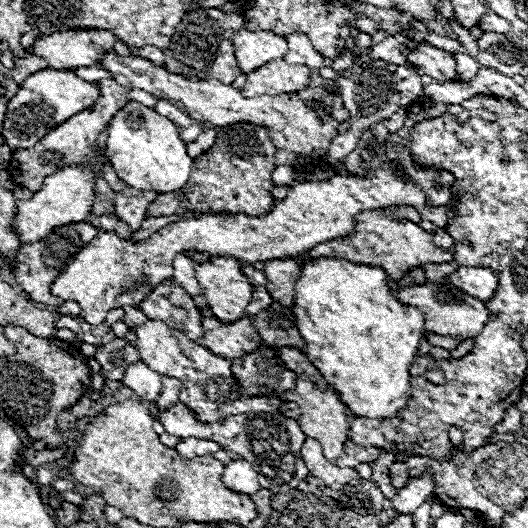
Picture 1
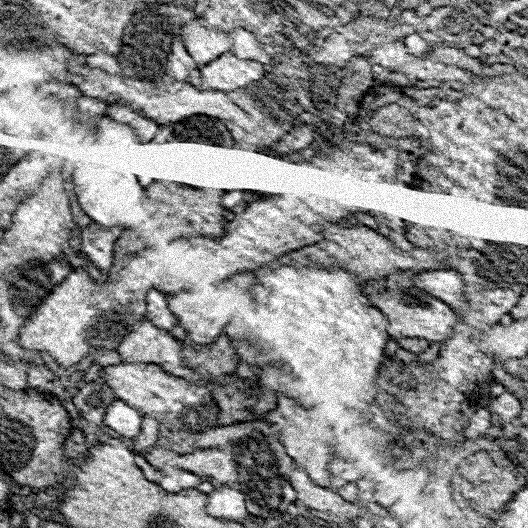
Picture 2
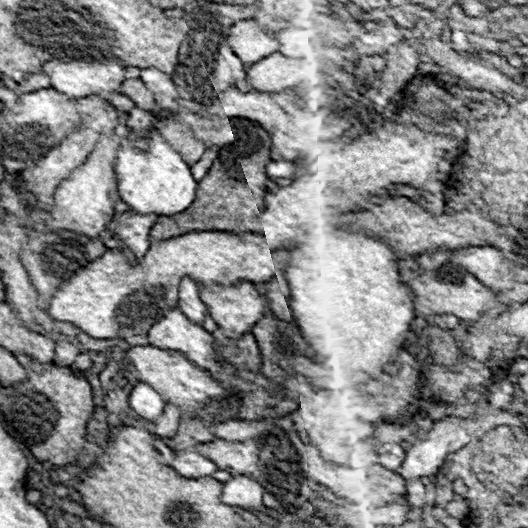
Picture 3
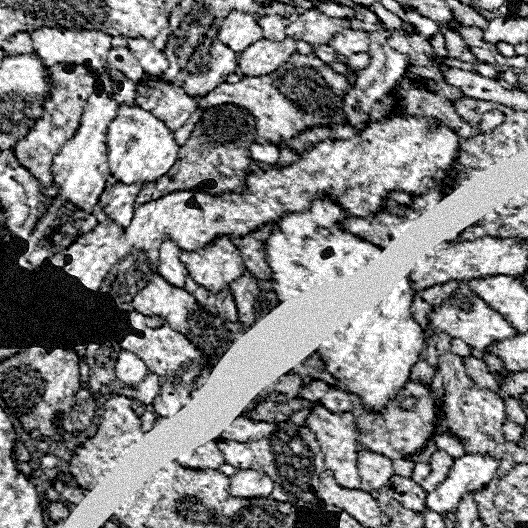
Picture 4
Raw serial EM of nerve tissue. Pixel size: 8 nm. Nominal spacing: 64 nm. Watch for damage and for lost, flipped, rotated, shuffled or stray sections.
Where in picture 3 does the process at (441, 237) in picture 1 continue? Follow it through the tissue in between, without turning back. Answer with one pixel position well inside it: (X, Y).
(436, 203)

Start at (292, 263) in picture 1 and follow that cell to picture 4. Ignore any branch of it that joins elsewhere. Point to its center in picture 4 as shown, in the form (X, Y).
(252, 248)

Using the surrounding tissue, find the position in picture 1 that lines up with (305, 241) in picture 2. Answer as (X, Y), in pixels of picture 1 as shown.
(346, 229)

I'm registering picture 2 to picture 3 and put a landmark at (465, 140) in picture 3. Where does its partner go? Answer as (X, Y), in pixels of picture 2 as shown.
(428, 139)

